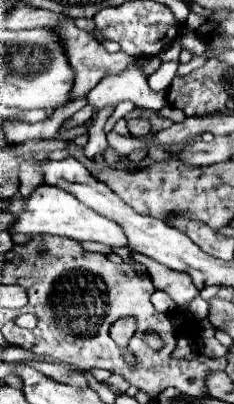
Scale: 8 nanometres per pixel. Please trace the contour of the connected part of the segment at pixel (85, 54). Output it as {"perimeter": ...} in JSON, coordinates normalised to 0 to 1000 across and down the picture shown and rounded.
{"perimeter":[[[274,50],[274,54],[239,59],[239,74],[248,74],[256,94],[265,94],[265,109],[282,114],[282,139],[291,139],[291,149],[299,149],[299,163],[325,173],[316,218],[308,218],[308,243],[368,238],[444,188],[462,188],[462,183],[504,183],[513,173],[538,173],[547,163],[598,163],[607,178],[615,178],[624,188],[641,188],[641,183],[658,183],[658,178],[684,168],[684,158],[692,158],[692,149],[684,149],[675,139],[650,139],[650,144],[564,144],[564,139],[547,139],[547,134],[530,134],[530,129],[470,134],[470,129],[444,124],[444,114],[436,114],[410,94],[393,94],[376,79],[325,69],[316,54],[299,54],[299,50]]]}

